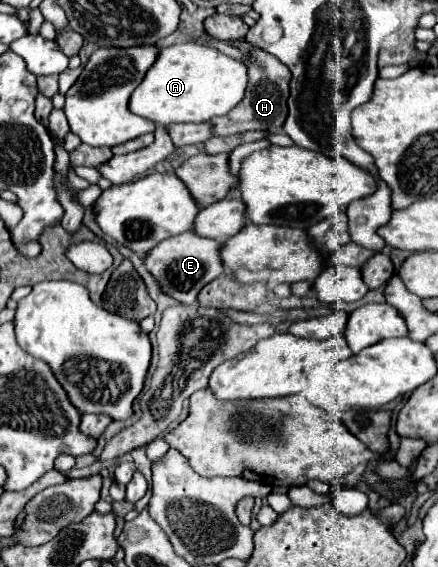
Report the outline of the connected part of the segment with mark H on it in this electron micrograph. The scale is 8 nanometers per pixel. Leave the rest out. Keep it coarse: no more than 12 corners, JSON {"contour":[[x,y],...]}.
{"contour":[[238,40],[246,94],[212,118],[214,136],[282,132],[290,70]]}

